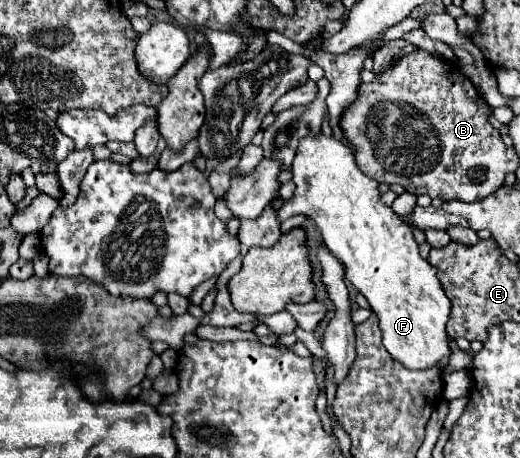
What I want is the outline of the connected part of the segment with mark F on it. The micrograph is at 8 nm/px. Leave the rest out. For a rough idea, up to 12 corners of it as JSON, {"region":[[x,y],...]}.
{"region":[[308,132],[278,220],[318,224],[410,370],[446,370],[452,302],[378,182]]}

